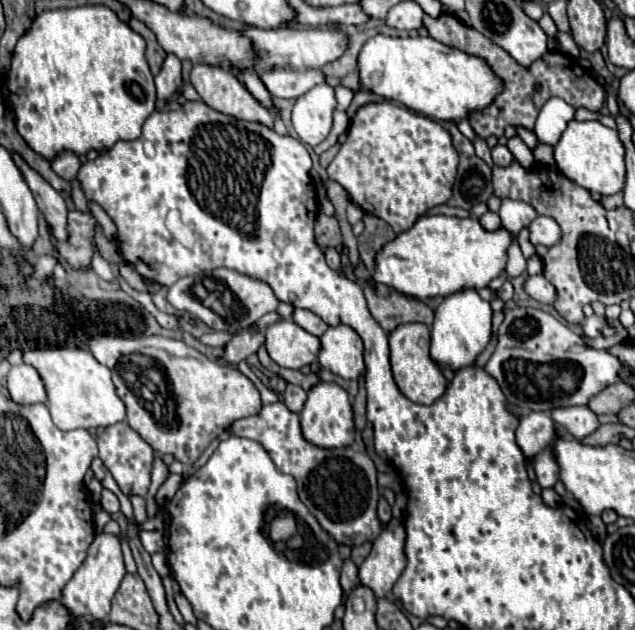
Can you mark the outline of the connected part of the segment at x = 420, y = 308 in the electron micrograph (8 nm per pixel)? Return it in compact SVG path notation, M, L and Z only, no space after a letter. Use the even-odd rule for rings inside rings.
M364 285L362 289L370 315L380 323L380 327L386 333L394 331L398 325L424 323L430 327L434 321L434 311L418 299L408 299L400 293L390 293L388 297L380 297L376 289L370 285Z

